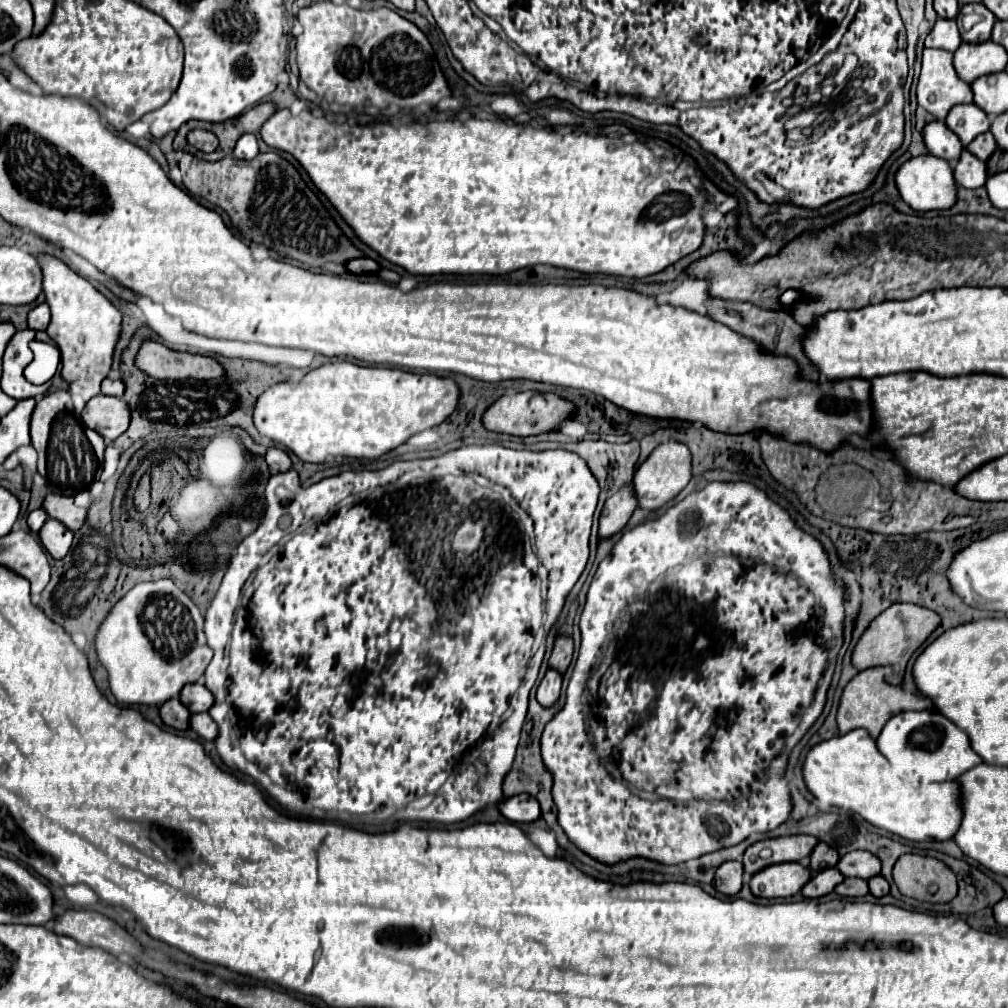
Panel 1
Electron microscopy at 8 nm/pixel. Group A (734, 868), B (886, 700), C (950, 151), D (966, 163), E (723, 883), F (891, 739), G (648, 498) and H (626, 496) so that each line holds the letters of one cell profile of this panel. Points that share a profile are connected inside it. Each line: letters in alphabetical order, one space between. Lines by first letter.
A E
B
C
D
F
G
H

